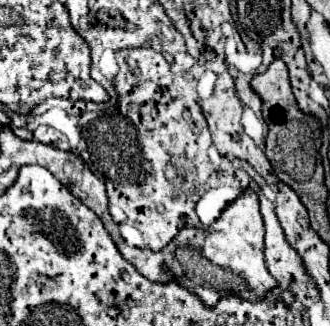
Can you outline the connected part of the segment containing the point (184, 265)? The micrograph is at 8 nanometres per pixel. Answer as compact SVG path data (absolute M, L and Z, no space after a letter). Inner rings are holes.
M250 189L242 191L242 195L236 201L232 201L212 225L184 227L160 251L130 247L118 233L118 225L114 221L108 221L108 225L104 227L112 235L118 251L124 255L126 261L130 261L138 269L138 273L142 273L150 281L166 281L172 273L180 285L200 295L208 307L216 305L220 297L236 293L234 285L230 283L232 277L240 277L240 297L252 299L252 301L262 299L276 285L276 279L266 271L266 265L264 265L264 253L262 253L264 225L262 225L262 215L258 207L258 195ZM198 253L204 259L198 259Z

